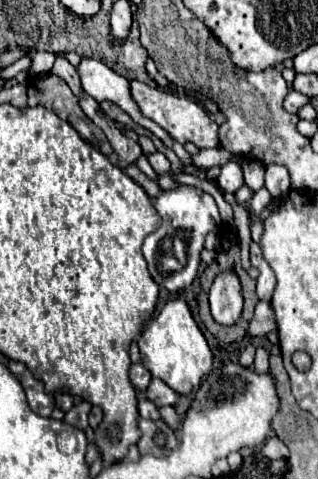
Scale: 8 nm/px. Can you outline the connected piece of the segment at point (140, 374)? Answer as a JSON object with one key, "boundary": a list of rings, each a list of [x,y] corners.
{"boundary":[[[132,364],[130,366],[130,382],[138,388],[138,390],[146,390],[150,384],[150,372],[144,368],[144,364]]]}

